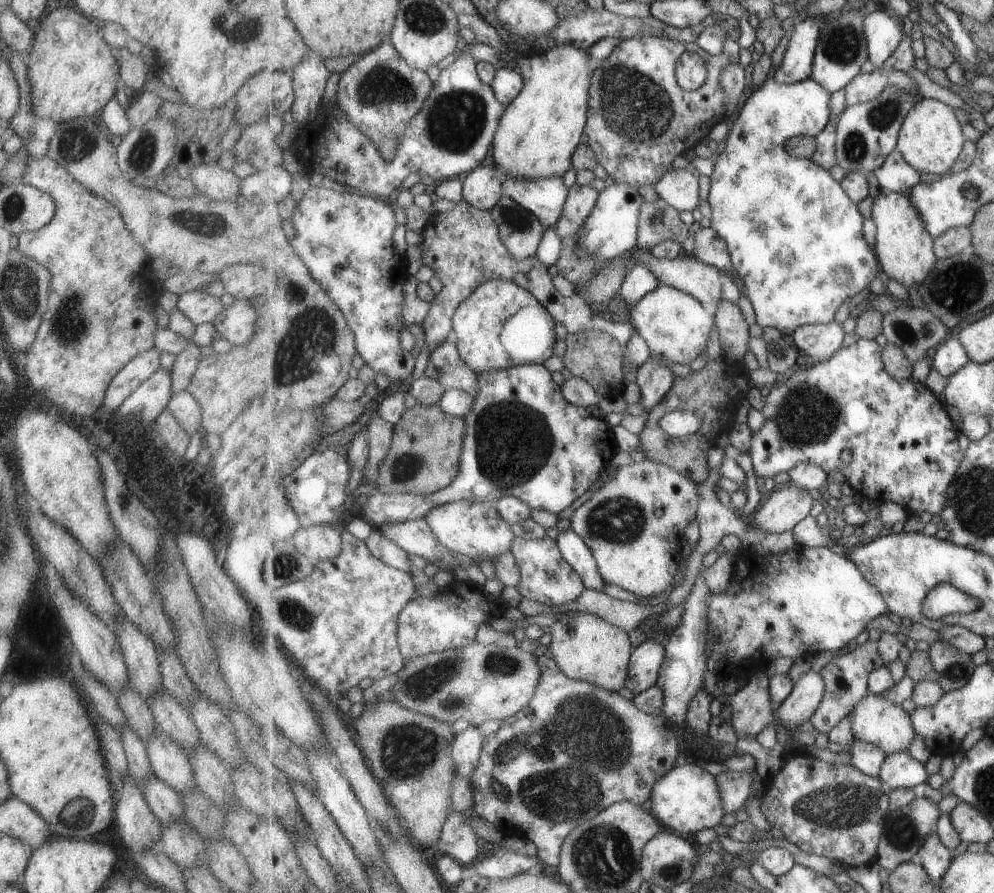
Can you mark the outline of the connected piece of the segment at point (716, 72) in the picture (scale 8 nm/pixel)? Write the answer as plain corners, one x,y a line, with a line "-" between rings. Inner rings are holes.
650,36
632,38
619,42
615,50
594,70
590,86
590,114
585,132
588,144
593,147
611,177
622,185
654,186
672,169
677,156
681,156
703,143
711,128
725,120
725,96
719,86
721,70
727,64
739,62
741,45
739,41
727,40
720,55
712,55
697,43
685,44
670,38
-
684,52
699,53
708,60
708,80
697,90
681,88
676,77
676,64

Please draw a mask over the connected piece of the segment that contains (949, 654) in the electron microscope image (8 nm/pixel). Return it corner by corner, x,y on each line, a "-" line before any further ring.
937,640
929,646
929,654
934,669
940,674
935,681
945,689
946,693
967,686
976,669
970,654
961,652
957,647
941,640

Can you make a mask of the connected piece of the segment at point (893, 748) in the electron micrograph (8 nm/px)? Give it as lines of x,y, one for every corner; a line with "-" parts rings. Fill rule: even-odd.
867,693
849,716
854,724
856,738
882,748
888,755
908,752
918,734
910,714
907,714
901,706
877,693

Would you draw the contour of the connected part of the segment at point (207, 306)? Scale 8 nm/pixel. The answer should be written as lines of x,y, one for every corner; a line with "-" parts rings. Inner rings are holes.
201,290
183,292
176,303
179,312
198,328
201,322
213,322
223,306
218,297
211,296

